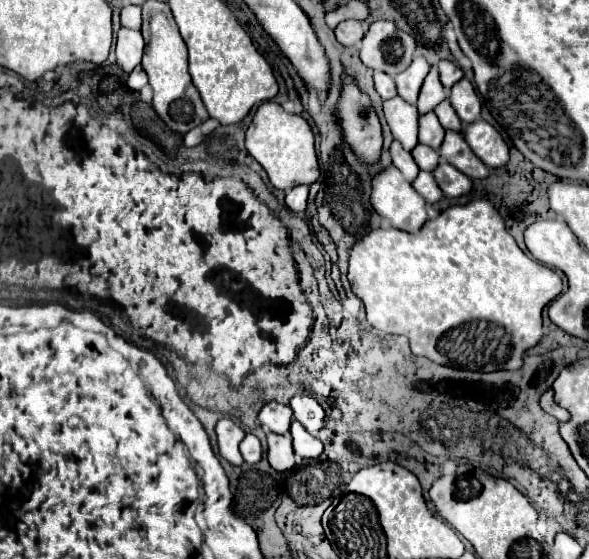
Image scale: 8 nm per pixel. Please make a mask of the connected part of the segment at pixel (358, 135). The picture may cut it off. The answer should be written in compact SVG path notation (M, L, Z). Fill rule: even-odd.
M349 78L343 80L339 90L335 114L339 118L343 140L357 152L365 164L375 164L381 152L381 124L373 112L371 100Z

